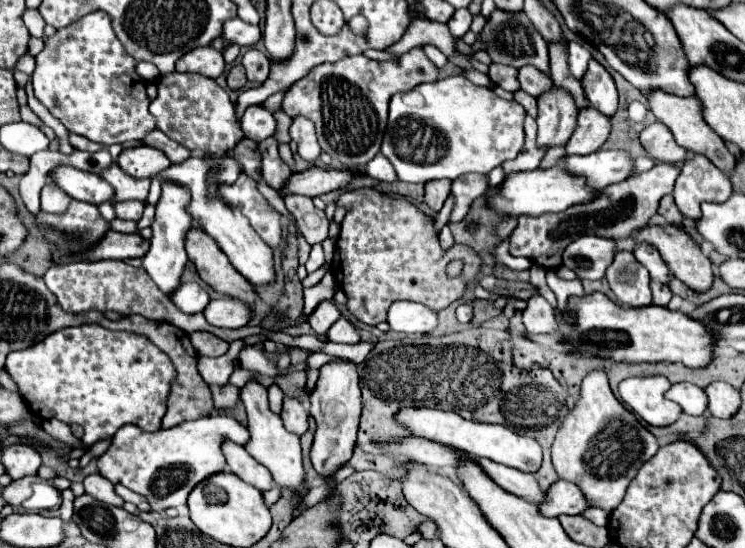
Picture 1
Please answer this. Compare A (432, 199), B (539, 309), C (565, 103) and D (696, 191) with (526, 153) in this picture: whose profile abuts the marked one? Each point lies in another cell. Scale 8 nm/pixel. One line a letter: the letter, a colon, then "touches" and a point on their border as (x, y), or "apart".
A: apart
B: apart
C: touches (536, 136)
D: apart

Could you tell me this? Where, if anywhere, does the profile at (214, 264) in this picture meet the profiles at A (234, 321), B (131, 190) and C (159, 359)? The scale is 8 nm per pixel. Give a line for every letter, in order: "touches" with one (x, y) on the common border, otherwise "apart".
A: touches (238, 299)
B: apart
C: apart

